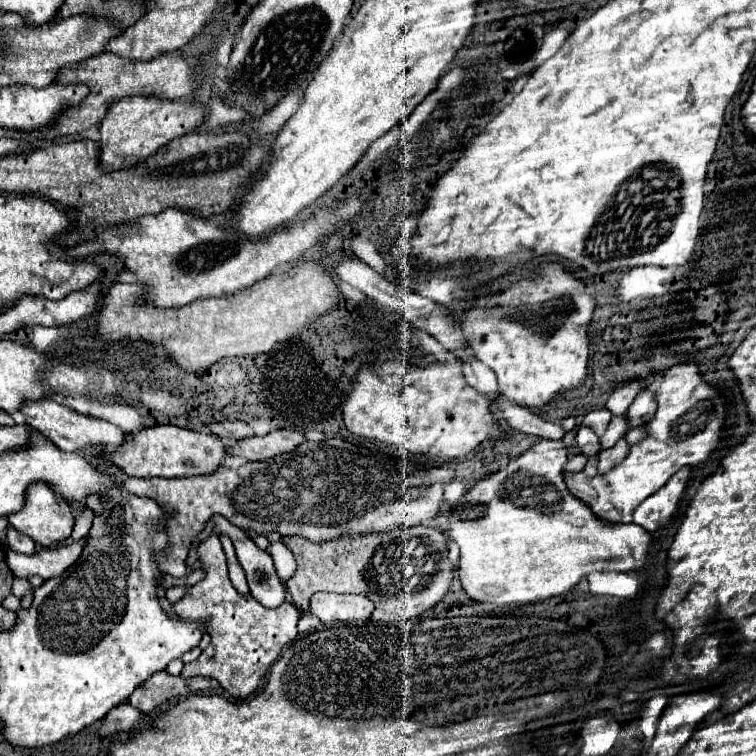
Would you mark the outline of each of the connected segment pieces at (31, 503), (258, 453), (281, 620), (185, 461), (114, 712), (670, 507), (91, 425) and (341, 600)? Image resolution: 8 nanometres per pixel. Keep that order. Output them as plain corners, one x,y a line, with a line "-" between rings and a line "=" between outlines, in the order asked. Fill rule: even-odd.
32,484
20,512
12,512
8,522
40,546
62,542
72,532
70,502
52,494
48,484
=
274,430
266,436
252,436
236,442
228,448
228,454
244,460
268,460
296,450
304,440
304,434
296,430
=
210,534
198,546
198,560
206,570
204,578
196,586
192,586
178,602
174,602
172,610
184,620
200,622
212,640
198,660
184,665
182,676
216,678
232,698
246,698
258,688
260,678
268,672
270,664
276,662
282,648
298,636
296,624
302,612
290,602
268,610
252,596
238,594
228,578
226,556
218,536
=
150,426
128,434
128,444
116,448
116,452
100,452
100,458
118,466
124,474
136,478
176,478
176,476
198,476
214,472
222,466
226,448
218,436
206,432
194,432
178,426
=
118,704
104,716
98,734
104,738
116,732
132,732
134,724
140,720
142,720
142,714
136,712
136,708
132,708
130,704
=
682,468
676,472
664,488
660,488
656,494
652,494
644,504
640,504
634,512
634,524
642,526
644,530
652,532
660,526
664,526
670,516
676,512
680,505
683,493
689,481
690,468
=
32,400
32,402
26,402
20,408
20,412
22,412
22,416
24,416
24,420
26,420
26,424
30,428
40,432
48,440
52,440
62,452
76,452
76,450
88,448
88,444
96,446
96,448
114,450
116,446
122,444
124,432
118,426
108,424
108,422
98,420
98,418
90,418
90,416
78,414
78,412
74,412
70,408
64,408
64,406
56,404
54,400
=
318,592
310,601
311,612
328,628
344,626
352,620
368,620
374,604
366,596

